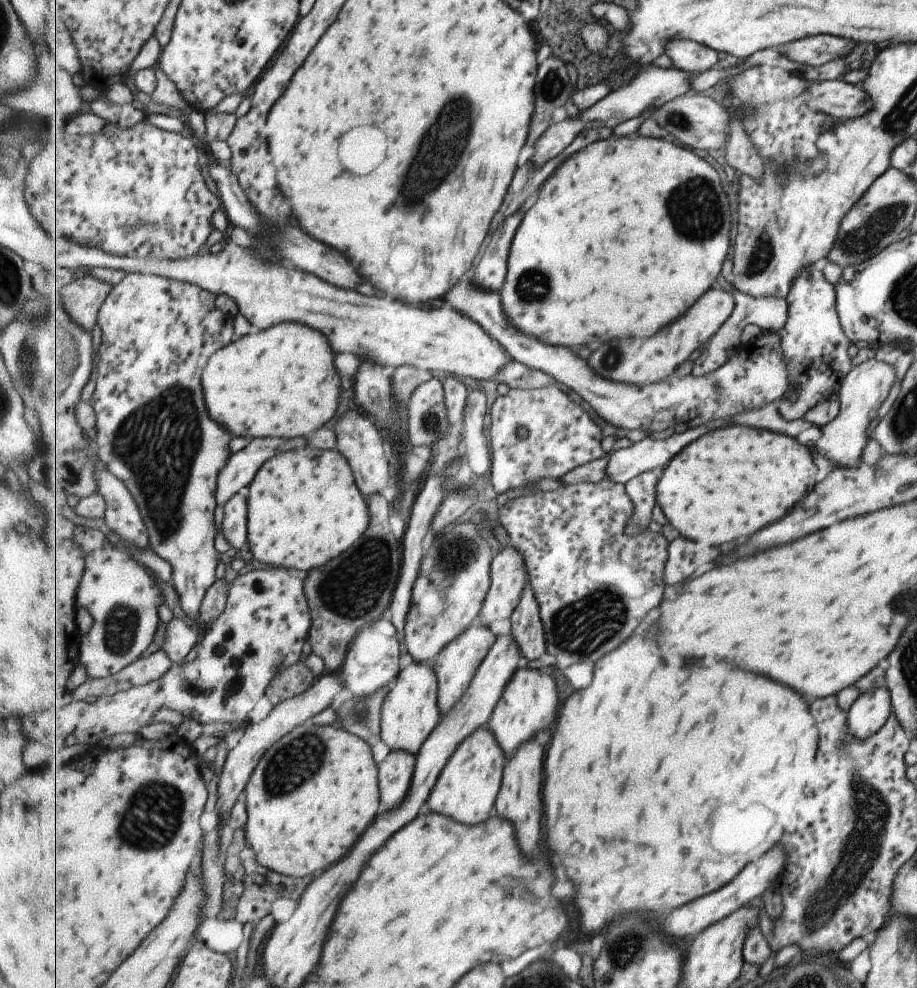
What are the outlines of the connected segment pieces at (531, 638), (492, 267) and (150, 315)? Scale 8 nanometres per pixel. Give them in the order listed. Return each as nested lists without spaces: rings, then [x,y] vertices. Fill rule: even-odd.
[[[531,582],[516,612],[512,614],[510,624],[512,636],[528,660],[547,657],[545,655],[548,652],[546,632]]]
[[[514,214],[505,219],[492,234],[489,246],[483,254],[479,268],[475,270],[475,282],[486,289],[499,291],[506,283],[508,276],[508,258],[512,249],[513,239],[520,228],[523,215]]]
[[[141,273],[127,274],[115,285],[115,288],[109,293],[108,300],[100,308],[97,330],[93,333],[94,345],[96,346],[96,370],[92,379],[84,386],[82,396],[84,409],[98,432],[98,437],[94,441],[98,456],[106,467],[127,485],[135,497],[149,531],[150,546],[161,558],[172,564],[174,568],[172,580],[177,594],[179,594],[181,606],[188,616],[195,620],[195,626],[201,623],[200,608],[203,605],[205,595],[212,588],[212,584],[217,581],[215,572],[219,566],[221,553],[216,547],[216,534],[218,533],[217,524],[215,524],[215,508],[218,504],[216,492],[220,474],[233,456],[230,443],[234,436],[229,429],[219,424],[210,415],[206,404],[205,390],[201,384],[203,372],[205,372],[209,360],[212,360],[213,354],[235,340],[233,316],[231,313],[225,313],[217,308],[216,296],[215,293],[205,290],[202,286],[183,282],[179,279]]]

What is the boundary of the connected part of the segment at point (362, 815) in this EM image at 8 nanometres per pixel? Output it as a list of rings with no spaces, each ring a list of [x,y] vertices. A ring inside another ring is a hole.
[[[309,720],[294,728],[289,736],[295,738],[283,737],[267,751],[246,786],[247,846],[254,850],[255,858],[263,866],[308,881],[311,874],[327,870],[331,864],[339,862],[379,814],[380,767],[373,760],[371,745],[337,724],[316,725]]]

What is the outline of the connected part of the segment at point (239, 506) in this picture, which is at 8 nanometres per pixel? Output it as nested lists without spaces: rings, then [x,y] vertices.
[[[235,494],[224,507],[224,533],[235,548],[248,542],[248,516],[248,497],[243,494]]]

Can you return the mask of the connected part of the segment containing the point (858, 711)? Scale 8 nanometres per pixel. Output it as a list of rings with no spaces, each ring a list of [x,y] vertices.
[[[885,686],[861,693],[847,710],[848,731],[864,739],[877,732],[892,713],[890,694]]]

